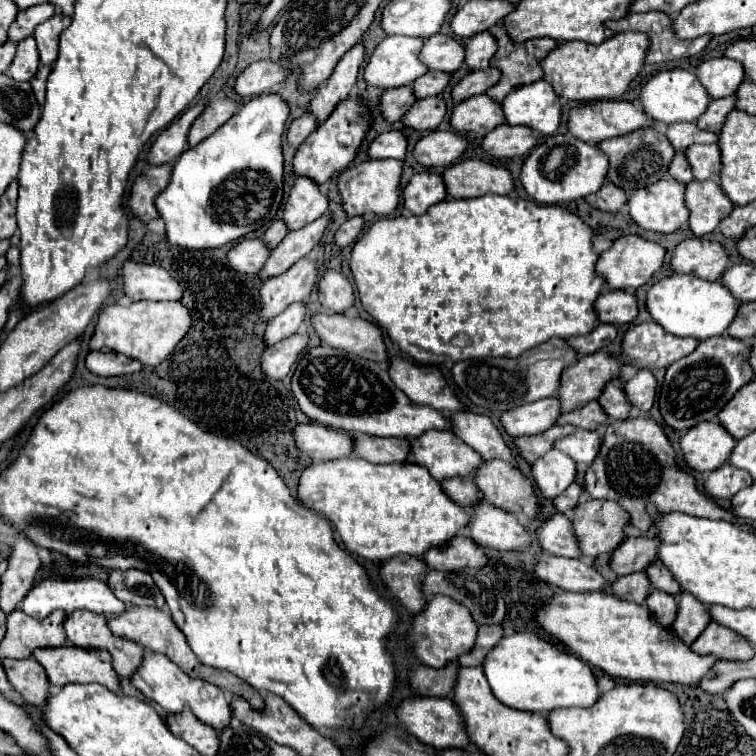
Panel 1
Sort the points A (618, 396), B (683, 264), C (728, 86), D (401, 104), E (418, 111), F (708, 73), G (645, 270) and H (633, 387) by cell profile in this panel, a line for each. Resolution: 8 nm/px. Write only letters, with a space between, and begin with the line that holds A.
A
B
C F
D
E
G
H

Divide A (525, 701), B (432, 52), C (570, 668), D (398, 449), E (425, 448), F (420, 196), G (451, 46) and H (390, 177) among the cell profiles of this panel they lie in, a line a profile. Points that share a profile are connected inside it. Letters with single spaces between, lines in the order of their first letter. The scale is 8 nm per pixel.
A C
B G
D
E
F
H

